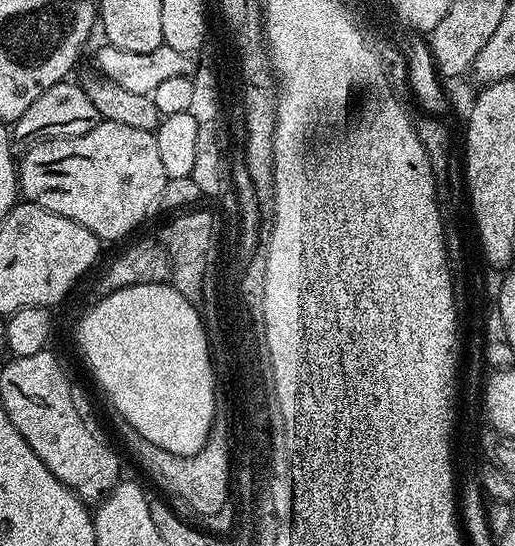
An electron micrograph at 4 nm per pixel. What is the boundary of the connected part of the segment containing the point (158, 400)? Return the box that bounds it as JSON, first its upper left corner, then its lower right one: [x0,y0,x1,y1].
[79,281,215,457]

